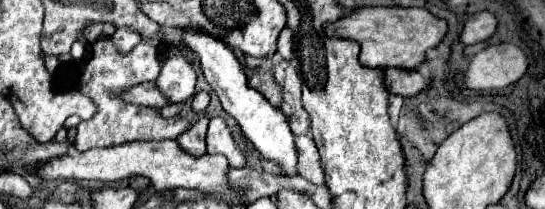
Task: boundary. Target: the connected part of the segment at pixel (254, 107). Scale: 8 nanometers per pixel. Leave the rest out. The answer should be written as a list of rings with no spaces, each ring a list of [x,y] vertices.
[[[182,30],[182,44],[198,56],[200,68],[202,68],[202,72],[206,76],[206,82],[212,86],[212,90],[220,98],[222,108],[232,118],[236,118],[238,126],[242,128],[244,136],[254,144],[254,148],[266,160],[276,162],[280,166],[282,174],[296,176],[298,174],[298,152],[296,152],[294,134],[292,134],[292,130],[288,126],[288,120],[258,90],[254,90],[254,88],[250,88],[246,84],[246,74],[244,74],[242,66],[240,66],[240,60],[236,58],[236,54],[224,42],[212,38],[208,34],[204,34],[204,32]]]

